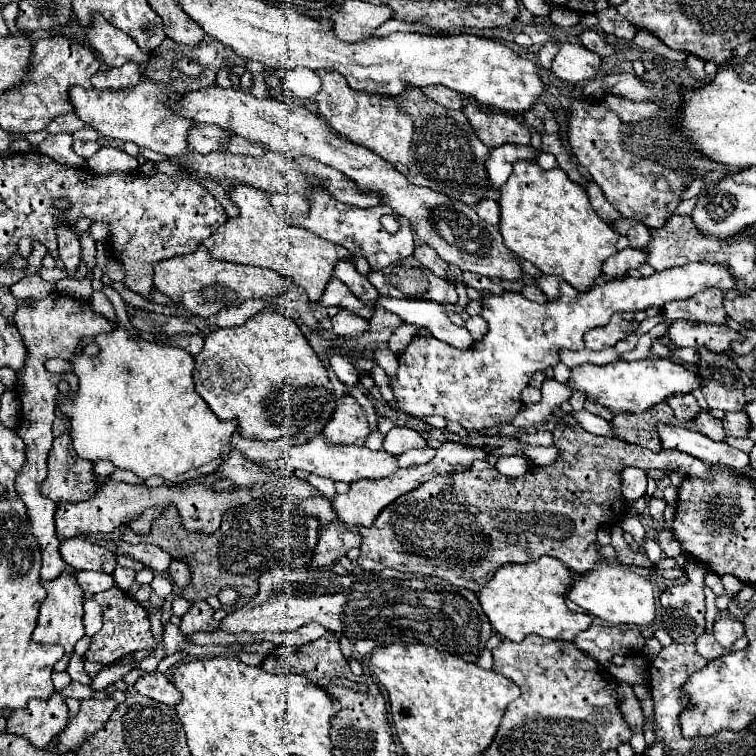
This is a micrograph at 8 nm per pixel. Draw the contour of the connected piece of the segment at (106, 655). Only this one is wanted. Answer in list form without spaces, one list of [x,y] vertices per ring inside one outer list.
[[[111,587],[109,591],[97,593],[93,597],[103,611],[103,627],[99,633],[91,637],[91,645],[85,653],[87,661],[99,661],[103,665],[111,665],[113,661],[119,661],[125,655],[131,655],[133,651],[147,649],[155,645],[155,637],[151,633],[151,623],[147,611],[135,603],[127,593],[123,593],[119,587]]]

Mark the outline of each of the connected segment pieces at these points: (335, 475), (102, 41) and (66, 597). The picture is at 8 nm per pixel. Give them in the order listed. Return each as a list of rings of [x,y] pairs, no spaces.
[[[317,435],[317,437],[309,439],[307,443],[285,449],[281,455],[281,463],[295,471],[307,471],[307,473],[315,473],[315,475],[329,477],[333,481],[345,481],[345,483],[353,483],[359,479],[381,479],[381,477],[391,475],[397,469],[397,459],[393,455],[389,455],[387,451],[371,451],[371,449],[359,447],[359,445],[355,445],[355,447],[331,445],[323,439],[323,435]]]
[[[93,15],[91,25],[87,25],[83,31],[87,43],[109,67],[121,67],[127,61],[135,61],[139,65],[147,61],[147,55],[135,45],[135,41],[127,33],[109,25],[101,15]]]
[[[67,573],[59,575],[53,581],[43,581],[43,587],[47,591],[47,599],[41,605],[41,613],[39,613],[37,629],[33,631],[33,639],[37,643],[43,643],[43,645],[53,645],[53,643],[63,645],[65,655],[55,665],[55,671],[65,671],[67,669],[67,663],[71,659],[71,653],[73,653],[75,643],[85,635],[83,623],[81,623],[81,619],[83,619],[83,591],[77,585],[77,581],[71,575],[67,575]]]

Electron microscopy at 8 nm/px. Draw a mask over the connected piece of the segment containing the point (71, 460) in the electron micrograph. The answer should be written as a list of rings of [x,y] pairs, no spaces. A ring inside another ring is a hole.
[[[69,433],[55,437],[47,467],[49,475],[41,491],[55,503],[87,501],[87,497],[93,497],[99,489],[99,475],[93,471],[93,463],[75,455]]]

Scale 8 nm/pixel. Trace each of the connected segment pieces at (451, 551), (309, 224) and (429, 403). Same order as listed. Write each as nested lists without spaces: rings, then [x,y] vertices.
[[[563,415],[555,425],[555,445],[561,449],[561,457],[557,459],[557,463],[549,467],[535,467],[535,471],[531,469],[523,477],[507,477],[501,475],[495,467],[491,467],[489,461],[475,461],[471,469],[463,473],[447,473],[441,477],[433,477],[421,487],[413,489],[411,493],[397,497],[377,515],[371,527],[355,527],[355,531],[361,535],[361,569],[399,569],[403,573],[435,575],[471,591],[481,591],[499,567],[507,563],[535,561],[541,555],[559,559],[563,565],[567,565],[567,569],[575,573],[587,573],[597,565],[597,561],[601,561],[601,547],[595,539],[597,527],[619,523],[619,519],[625,517],[627,503],[625,499],[621,499],[619,481],[619,471],[623,467],[633,465],[645,471],[661,469],[668,477],[671,471],[683,471],[701,479],[707,479],[709,475],[707,465],[691,455],[665,449],[653,453],[639,445],[625,443],[621,439],[597,437],[583,431],[571,415]]]
[[[307,179],[309,187],[311,187],[311,195],[309,195],[309,213],[303,215],[293,215],[291,223],[303,229],[309,229],[313,233],[317,233],[319,237],[339,243],[343,245],[353,257],[363,255],[371,269],[383,269],[395,261],[407,259],[413,255],[415,243],[413,243],[413,231],[411,231],[411,223],[407,218],[396,216],[400,221],[400,229],[397,235],[391,235],[383,229],[381,225],[381,217],[383,215],[393,215],[391,207],[373,207],[373,209],[361,209],[361,207],[351,207],[345,203],[339,203],[325,187],[323,183],[319,183],[319,179]]]
[[[689,263],[653,273],[649,277],[611,279],[593,285],[583,293],[563,281],[561,299],[545,305],[533,303],[521,293],[509,291],[499,297],[482,297],[481,315],[489,327],[481,341],[475,341],[467,351],[459,351],[449,343],[427,337],[427,329],[419,329],[405,353],[399,355],[397,375],[389,379],[389,385],[393,389],[397,409],[417,419],[441,415],[461,423],[467,431],[507,423],[519,413],[523,403],[521,391],[529,385],[531,375],[553,367],[559,361],[559,349],[583,349],[585,333],[593,327],[605,325],[615,311],[643,311],[647,307],[661,309],[667,301],[689,299],[709,287],[729,291],[735,283],[737,279],[731,275],[727,265]]]

